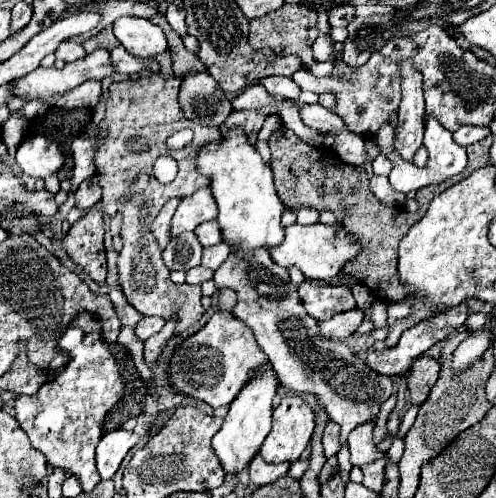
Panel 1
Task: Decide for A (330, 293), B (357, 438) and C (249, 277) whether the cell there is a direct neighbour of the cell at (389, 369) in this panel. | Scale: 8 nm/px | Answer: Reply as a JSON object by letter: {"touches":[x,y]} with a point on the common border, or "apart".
{"A":"apart","B":"apart","C":{"touches":[376,371]}}

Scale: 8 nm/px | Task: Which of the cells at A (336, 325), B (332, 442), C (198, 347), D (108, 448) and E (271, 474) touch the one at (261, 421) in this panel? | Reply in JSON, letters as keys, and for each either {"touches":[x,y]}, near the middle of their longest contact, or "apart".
{"A":"apart","B":"apart","C":{"touches":[247,383]},"D":"apart","E":{"touches":[252,459]}}

